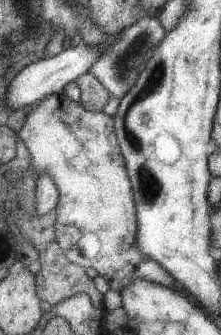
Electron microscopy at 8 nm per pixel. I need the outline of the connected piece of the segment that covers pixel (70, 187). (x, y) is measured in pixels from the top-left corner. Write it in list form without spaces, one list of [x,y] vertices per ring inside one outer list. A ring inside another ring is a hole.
[[[63,92],[53,93],[38,99],[32,108],[28,110],[28,113],[25,115],[24,123],[17,132],[17,138],[19,138],[19,140],[24,144],[24,147],[29,153],[31,159],[30,169],[35,173],[35,176],[39,176],[41,173],[47,173],[52,178],[52,181],[58,190],[59,196],[58,201],[56,202],[56,215],[54,220],[55,240],[58,244],[58,248],[64,252],[64,255],[67,257],[69,262],[72,262],[74,265],[79,264],[83,268],[93,268],[93,270],[97,271],[99,276],[102,276],[107,281],[108,288],[111,290],[116,290],[118,293],[120,293],[125,287],[129,287],[135,279],[147,279],[151,282],[166,285],[167,287],[175,288],[178,291],[183,292],[183,294],[187,296],[192,303],[196,304],[196,307],[202,309],[200,303],[197,303],[181,286],[179,286],[179,284],[173,280],[173,277],[170,276],[166,269],[164,269],[159,263],[152,262],[149,258],[147,258],[147,256],[143,256],[138,251],[137,214],[133,199],[133,188],[130,184],[129,174],[126,172],[125,157],[121,156],[122,149],[118,144],[117,137],[115,136],[114,117],[107,116],[102,112],[96,112],[95,114],[91,114],[91,111],[85,112],[85,110],[79,106],[79,102],[71,102],[71,100],[68,99]]]

